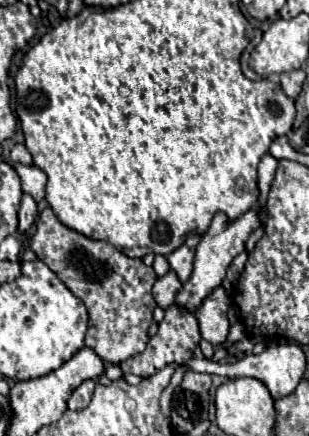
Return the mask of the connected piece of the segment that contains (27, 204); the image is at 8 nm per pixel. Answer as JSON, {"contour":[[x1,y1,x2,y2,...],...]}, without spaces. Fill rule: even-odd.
{"contour":[[25,194,19,208,19,232,27,232,33,226,35,218,37,218,37,204,29,194]]}

